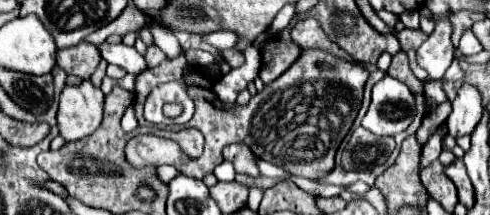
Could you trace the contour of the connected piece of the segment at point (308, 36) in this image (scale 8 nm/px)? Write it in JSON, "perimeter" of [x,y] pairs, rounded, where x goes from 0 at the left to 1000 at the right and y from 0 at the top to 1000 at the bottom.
{"perimeter":[[[641,79],[612,88],[612,98],[596,126],[592,172],[596,172],[596,191],[600,191],[604,209],[612,209],[612,219],[620,219],[620,228],[624,228],[624,219],[657,219],[657,228],[682,247],[682,256],[694,265],[694,274],[714,274],[714,265],[706,265],[706,237],[698,237],[686,200],[678,200],[678,191],[665,172],[665,153],[653,135],[653,98],[641,88]]]}

